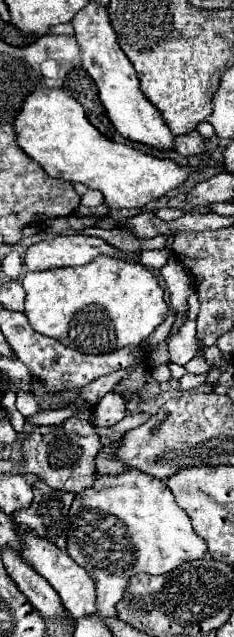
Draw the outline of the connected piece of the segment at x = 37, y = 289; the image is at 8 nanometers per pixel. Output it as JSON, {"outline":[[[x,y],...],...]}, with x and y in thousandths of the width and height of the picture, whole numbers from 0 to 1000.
{"outline":[[[415,402],[397,405],[380,414],[363,418],[329,418],[329,421],[235,421],[235,424],[184,424],[184,427],[115,427],[107,436],[98,436],[98,452],[115,458],[115,468],[107,468],[107,493],[124,499],[124,509],[141,512],[141,518],[158,518],[167,524],[184,527],[209,527],[209,531],[235,531],[252,534],[269,543],[286,546],[312,546],[346,556],[457,556],[457,553],[491,553],[491,549],[517,549],[517,546],[543,546],[543,543],[594,543],[705,499],[714,499],[714,490],[722,490],[722,480],[705,474],[705,458],[671,440],[671,433],[654,427],[637,427],[620,418],[603,418],[594,411],[543,411],[543,408],[500,408],[500,405],[457,405],[457,402]]]}

